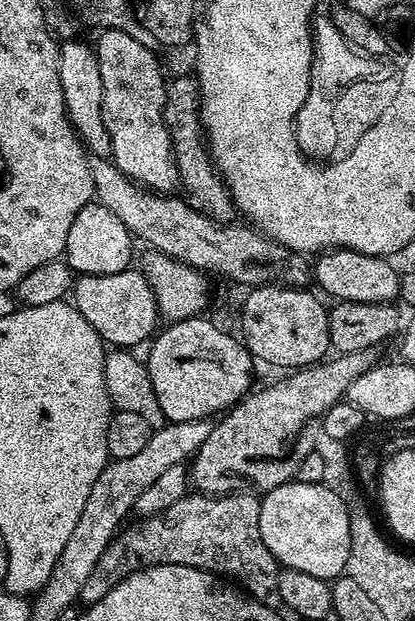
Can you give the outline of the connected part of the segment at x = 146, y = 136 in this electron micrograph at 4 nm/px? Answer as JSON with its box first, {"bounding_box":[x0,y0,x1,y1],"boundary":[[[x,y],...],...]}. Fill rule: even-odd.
{"bounding_box":[94,28,180,194],"boundary":[[[108,28],[100,31],[99,41],[94,41],[97,70],[101,70],[101,94],[103,95],[103,125],[111,136],[111,163],[144,188],[156,194],[171,194],[180,183],[179,171],[175,165],[175,151],[171,149],[171,135],[163,121],[165,106],[165,75],[159,69],[159,60],[152,49],[147,48],[137,38],[125,34],[125,30]]]}

